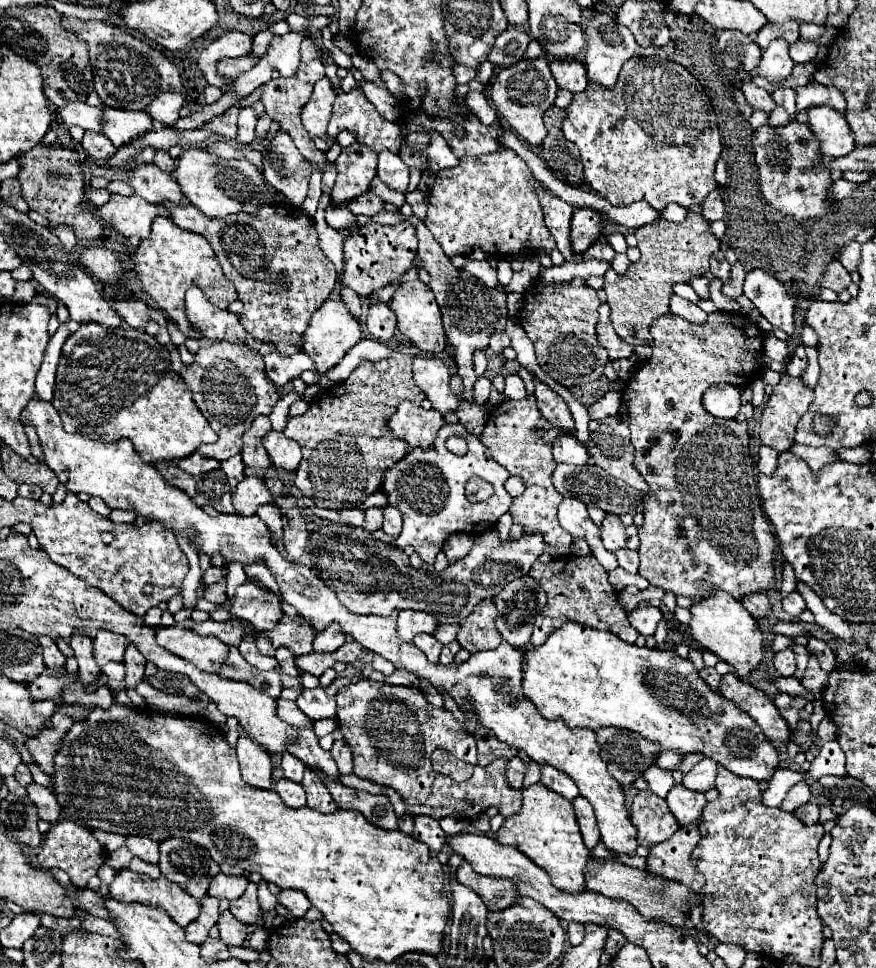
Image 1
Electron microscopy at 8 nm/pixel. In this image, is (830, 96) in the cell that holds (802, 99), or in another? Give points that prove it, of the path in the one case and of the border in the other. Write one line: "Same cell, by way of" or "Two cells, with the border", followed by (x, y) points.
Same cell, by way of (816, 96)

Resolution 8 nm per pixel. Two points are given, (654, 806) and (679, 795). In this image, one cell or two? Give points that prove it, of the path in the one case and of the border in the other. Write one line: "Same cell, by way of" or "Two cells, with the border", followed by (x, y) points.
Two cells, with the border (665, 798), (666, 803), (668, 804), (670, 811), (672, 812), (672, 815), (676, 817), (678, 823), (681, 826)

